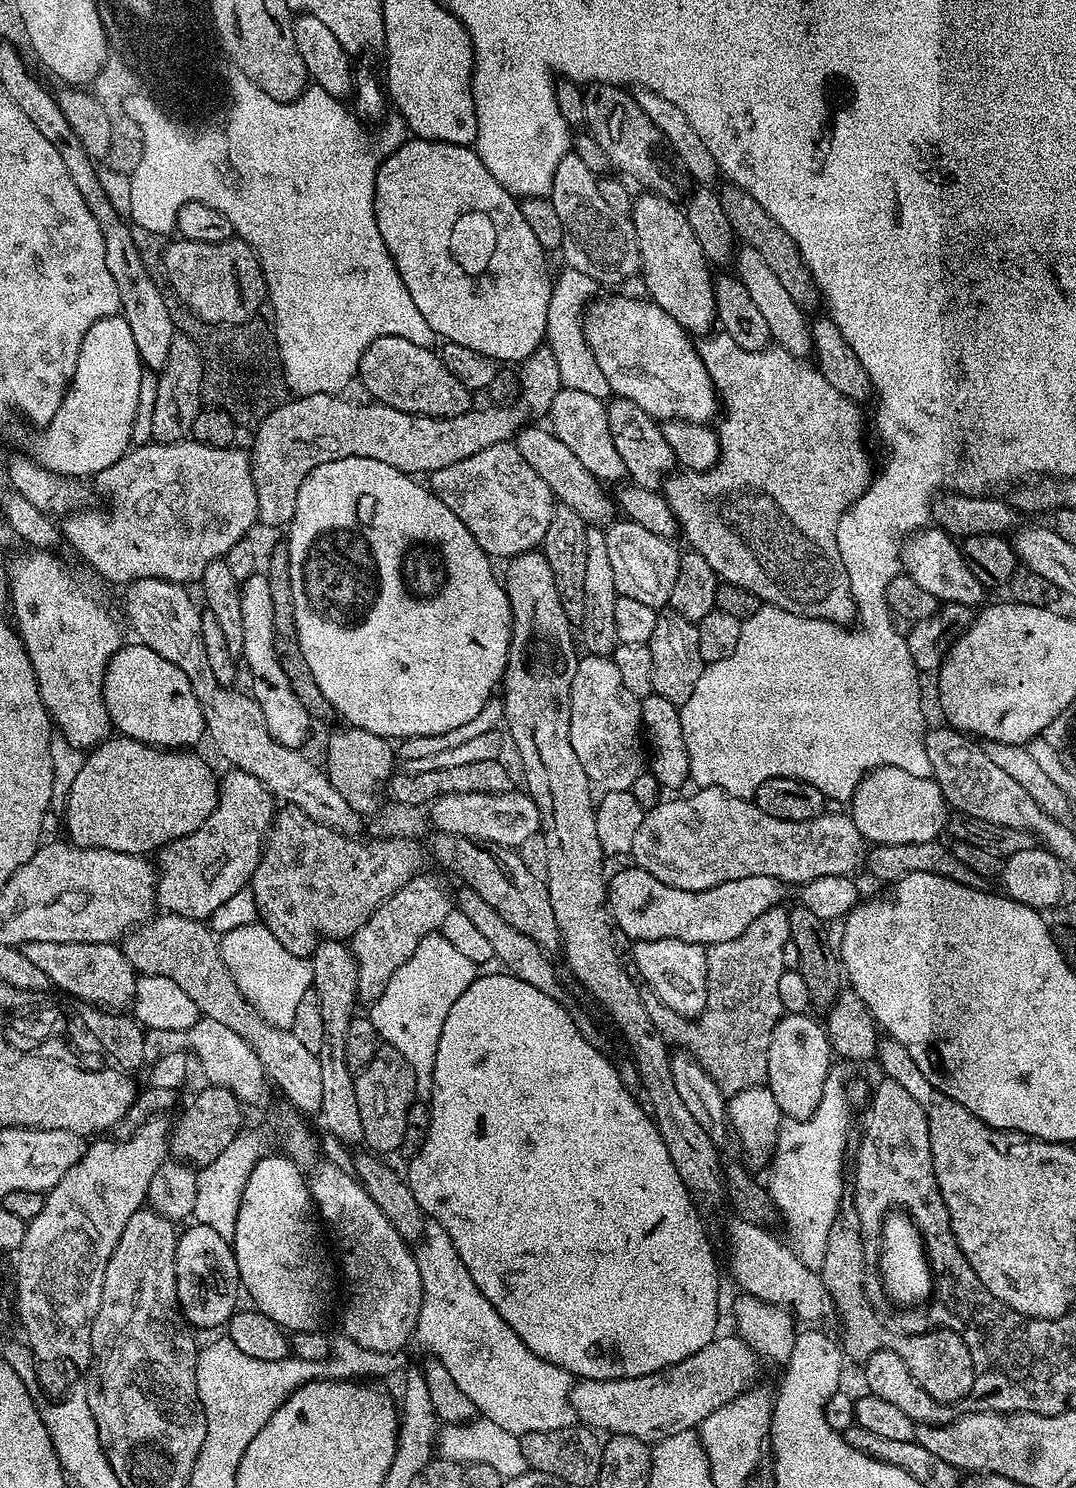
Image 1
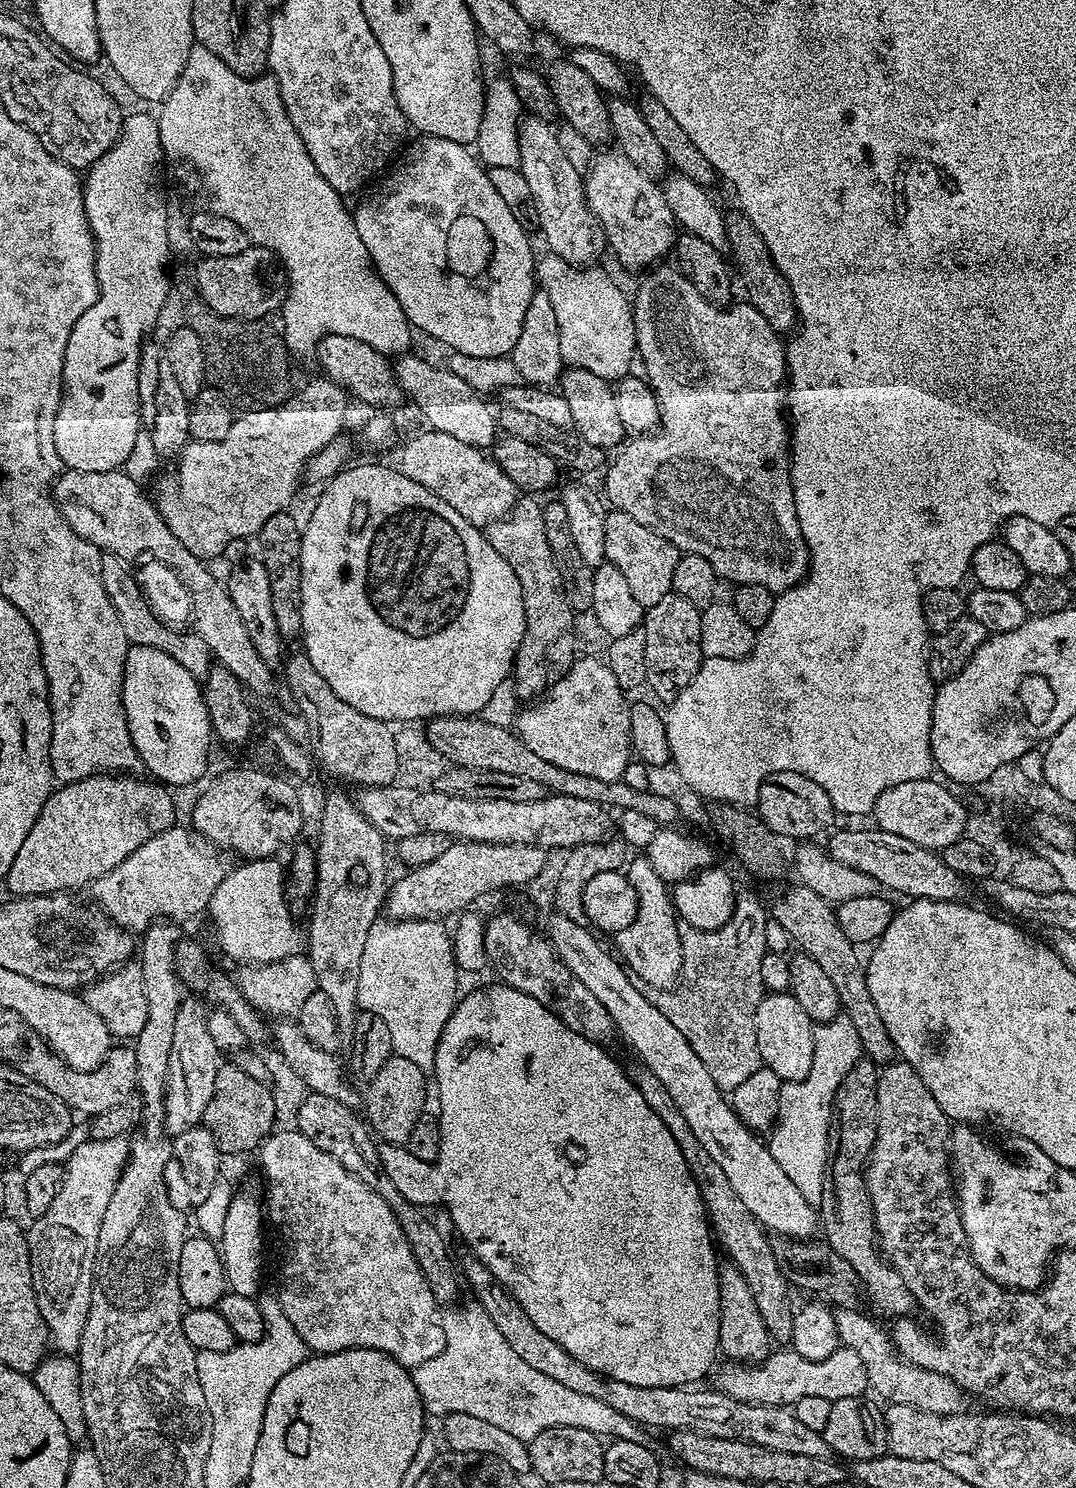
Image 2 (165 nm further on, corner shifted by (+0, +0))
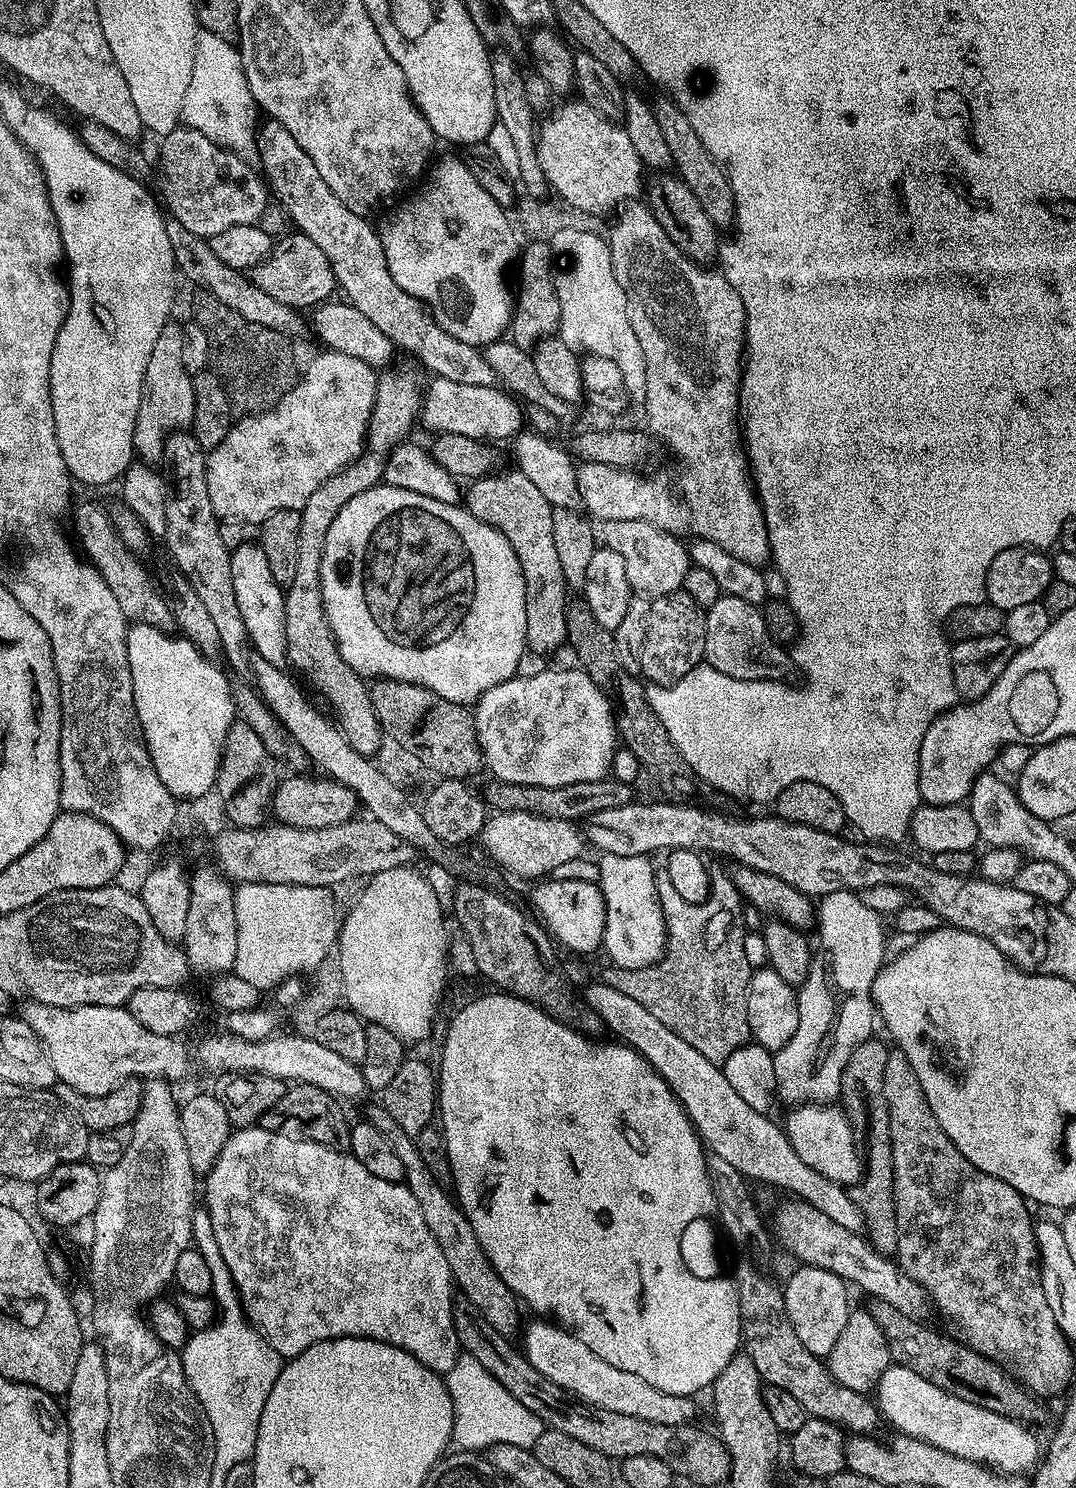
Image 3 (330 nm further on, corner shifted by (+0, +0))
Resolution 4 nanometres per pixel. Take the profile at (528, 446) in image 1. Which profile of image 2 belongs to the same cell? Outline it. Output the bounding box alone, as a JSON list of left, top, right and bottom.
[395,354,498,450]

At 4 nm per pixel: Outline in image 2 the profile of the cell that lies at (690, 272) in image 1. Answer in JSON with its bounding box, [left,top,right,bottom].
[584,150,678,270]

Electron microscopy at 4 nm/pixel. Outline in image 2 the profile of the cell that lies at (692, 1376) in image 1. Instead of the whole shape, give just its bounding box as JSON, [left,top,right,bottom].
[719,1346,868,1406]

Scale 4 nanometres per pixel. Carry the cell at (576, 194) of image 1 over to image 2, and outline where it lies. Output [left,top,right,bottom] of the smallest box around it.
[520,115,608,266]

